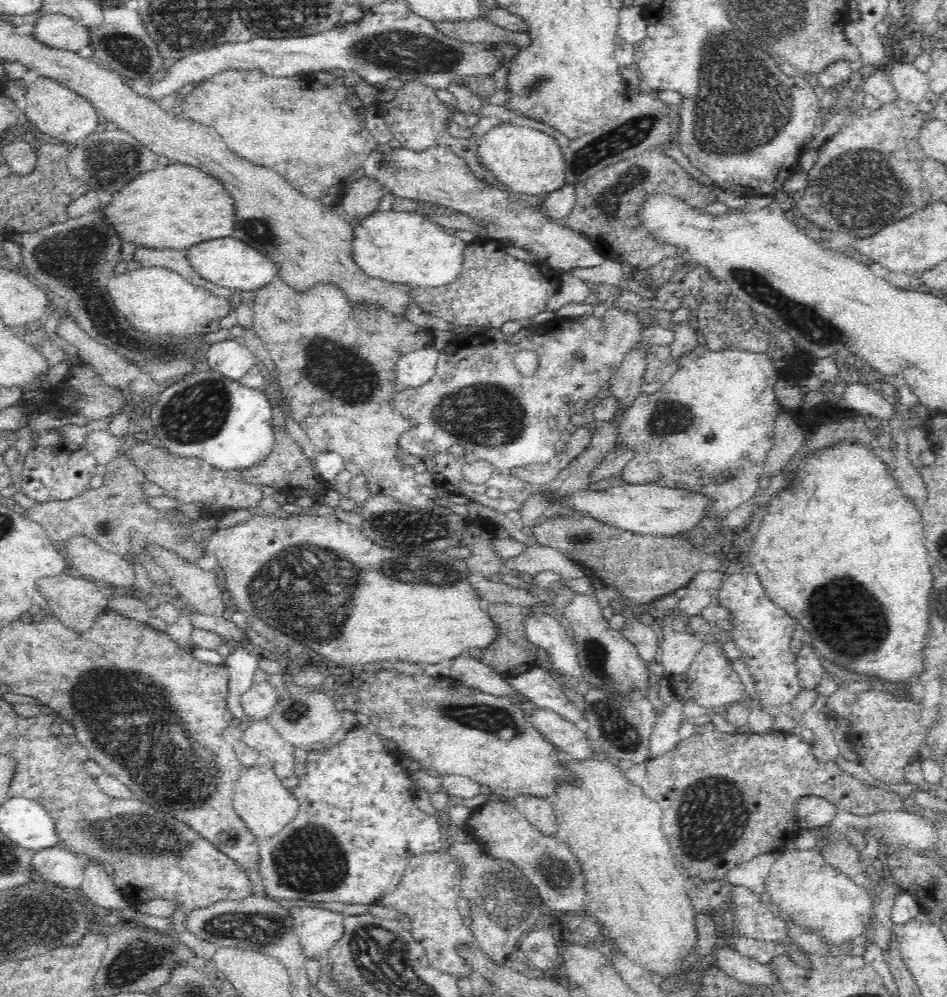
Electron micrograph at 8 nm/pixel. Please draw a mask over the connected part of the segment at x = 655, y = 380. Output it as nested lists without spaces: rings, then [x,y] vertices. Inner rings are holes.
[[[655,346],[647,349],[648,369],[640,384],[641,393],[654,394],[669,381],[680,365],[672,358],[671,346]]]

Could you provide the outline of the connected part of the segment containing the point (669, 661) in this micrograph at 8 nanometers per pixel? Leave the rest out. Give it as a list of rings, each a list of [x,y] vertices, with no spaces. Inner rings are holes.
[[[664,624],[659,634],[658,660],[664,666],[663,676],[671,678],[684,674],[702,650],[704,637],[691,632],[691,629],[675,632],[670,624]]]

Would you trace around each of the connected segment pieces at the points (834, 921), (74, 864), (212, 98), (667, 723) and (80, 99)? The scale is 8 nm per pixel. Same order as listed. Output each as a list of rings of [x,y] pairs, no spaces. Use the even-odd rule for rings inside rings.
[[[792,846],[782,851],[782,856],[771,866],[766,883],[762,888],[770,894],[770,900],[778,913],[784,912],[792,922],[798,923],[802,929],[812,932],[828,940],[832,946],[842,946],[842,942],[850,942],[858,938],[866,925],[871,924],[873,918],[873,895],[863,886],[854,884],[846,873],[825,861],[822,852],[818,848],[813,850],[798,850]]]
[[[65,847],[36,851],[32,867],[48,882],[80,888],[85,878],[85,860]]]
[[[228,69],[202,80],[184,96],[180,105],[185,119],[214,128],[234,154],[250,160],[252,164],[274,168],[306,198],[337,204],[346,179],[359,168],[363,168],[363,162],[380,143],[359,122],[356,109],[346,104],[348,91],[350,89],[342,84],[298,82],[298,79],[292,77],[272,78],[261,70]]]
[[[674,698],[668,705],[657,710],[658,722],[650,737],[652,758],[666,754],[681,741],[678,729],[682,723],[682,708],[684,703]]]
[[[38,77],[32,84],[27,85],[24,98],[27,100],[24,113],[27,116],[29,128],[44,132],[52,137],[53,141],[59,141],[65,145],[72,146],[78,140],[89,137],[96,132],[96,126],[102,121],[87,98],[52,78]]]

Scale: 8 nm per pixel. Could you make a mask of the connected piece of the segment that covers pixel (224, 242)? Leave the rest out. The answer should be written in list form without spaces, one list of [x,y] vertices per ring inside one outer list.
[[[216,238],[210,242],[204,241],[185,250],[185,255],[189,258],[194,270],[206,280],[232,290],[256,291],[269,285],[278,274],[278,266],[264,252],[254,250],[236,238]]]

